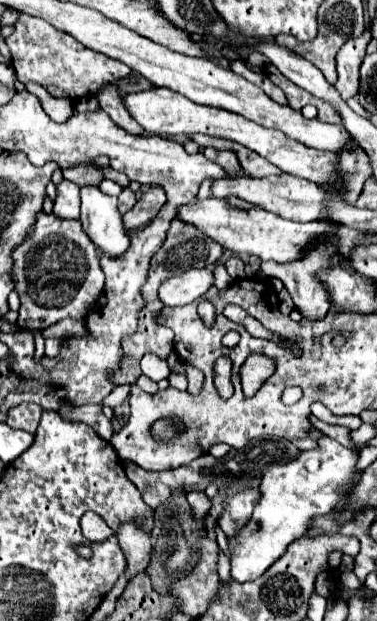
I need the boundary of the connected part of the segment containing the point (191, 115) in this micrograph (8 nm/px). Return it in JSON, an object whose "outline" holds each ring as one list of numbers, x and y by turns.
{"outline":[[149,89,149,91,129,93,129,95,123,95,121,103,127,109,127,113,151,135,169,137,169,135,205,133,205,135,213,135,213,137,221,137,221,139,231,139,251,151,257,151,261,157,265,157,269,163,279,167,283,173,309,179,309,181,317,183,319,187,331,187,337,191,345,189,345,181,343,181,343,175,339,169,339,155,335,155,331,151,303,147,303,143,295,143,293,139,287,139,287,135,283,135,281,131,259,127,257,123,251,123,231,111,193,103,191,99,187,99,175,91,169,91,169,89]]}

